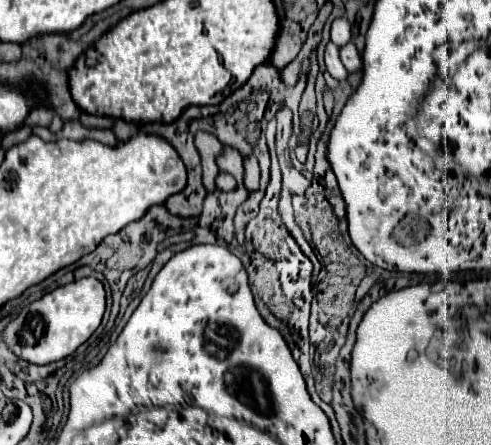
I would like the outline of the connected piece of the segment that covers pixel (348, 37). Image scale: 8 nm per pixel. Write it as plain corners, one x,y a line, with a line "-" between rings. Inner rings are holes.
340,17
332,23
332,43
336,47
344,47
346,43
352,41
352,33
350,33
350,23
346,21
346,17

